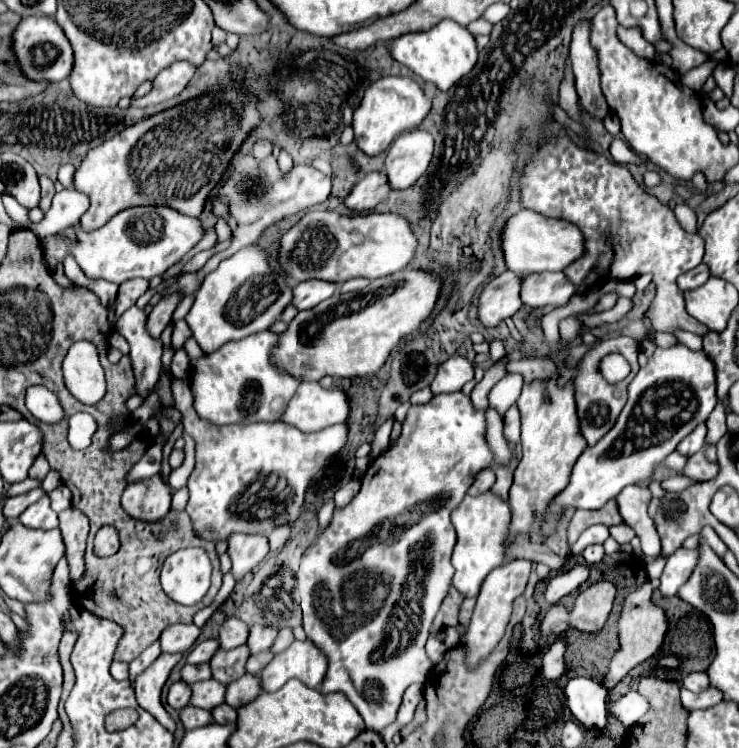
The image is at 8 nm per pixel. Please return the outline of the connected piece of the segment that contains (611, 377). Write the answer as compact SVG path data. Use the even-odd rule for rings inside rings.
M616 353L606 355L606 357L602 359L600 371L602 371L602 375L604 375L604 379L606 379L608 383L618 383L618 381L622 381L622 379L630 373L626 359L624 359L622 355L616 355Z

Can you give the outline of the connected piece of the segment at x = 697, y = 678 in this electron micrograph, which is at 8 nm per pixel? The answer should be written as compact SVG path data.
M690 673L690 675L682 677L680 683L684 689L698 693L698 691L704 691L708 687L708 675L706 673Z

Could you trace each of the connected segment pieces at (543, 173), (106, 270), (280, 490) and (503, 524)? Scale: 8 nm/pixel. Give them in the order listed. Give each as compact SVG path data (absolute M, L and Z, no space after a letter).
M546 121L546 125L542 127L542 137L540 137L538 145L528 151L528 159L526 159L526 165L520 175L520 203L522 203L522 207L536 211L544 217L564 219L582 231L584 255L564 269L564 275L570 279L570 283L574 287L580 287L592 271L598 275L596 285L606 283L606 281L630 281L636 275L650 273L652 281L656 283L656 295L645 315L654 325L656 331L674 333L674 331L682 329L682 331L696 333L700 337L704 337L704 333L710 331L704 323L700 323L692 315L688 315L688 311L684 307L684 291L678 289L678 285L676 285L678 275L682 275L684 271L690 271L702 263L702 257L704 257L702 237L698 233L686 233L678 225L672 209L668 205L662 205L652 193L646 191L644 185L636 183L636 179L626 169L626 165L612 163L610 159L606 159L600 153L578 147L568 137L566 129L560 123Z
M134 207L120 211L96 231L84 233L76 227L76 233L76 245L62 241L58 235L46 237L42 241L44 253L60 261L64 255L72 255L86 277L120 285L132 277L152 279L154 275L166 273L168 267L178 263L202 239L204 229L196 217L180 215L168 207Z
M176 379L174 381L174 397L176 397L176 409L182 413L182 421L184 421L184 433L188 433L192 439L194 439L194 445L196 445L196 465L194 465L194 471L192 475L188 477L188 489L190 489L190 501L186 505L186 511L188 515L192 517L192 523L194 523L194 531L196 535L208 539L208 541L216 541L216 539L228 539L230 533L270 533L274 527L278 525L286 525L290 521L294 521L298 515L300 515L300 509L302 509L302 501L304 501L304 493L310 485L310 481L314 479L314 475L318 471L324 469L324 465L344 447L346 443L346 425L332 425L332 427L326 427L322 431L316 431L316 433L302 433L300 429L292 427L292 425L286 425L286 423L236 423L236 425L224 425L224 427L216 427L212 425L210 421L206 419L200 419L196 415L194 409L190 409L192 405L192 395L190 395L190 383L188 379Z
M492 491L480 493L476 497L466 495L462 503L454 509L452 525L458 533L458 541L452 553L452 565L456 569L452 585L464 597L476 597L486 575L504 563L504 543L510 533L510 519L512 519L510 505Z

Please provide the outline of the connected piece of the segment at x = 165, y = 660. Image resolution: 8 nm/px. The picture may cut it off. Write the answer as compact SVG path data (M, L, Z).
M162 653L150 667L146 667L136 679L134 679L134 689L136 689L136 701L142 709L146 709L150 715L154 715L164 727L168 727L168 731L176 729L174 719L166 713L162 701L160 701L160 693L162 687L172 671L172 667L180 661L182 655L178 653Z

